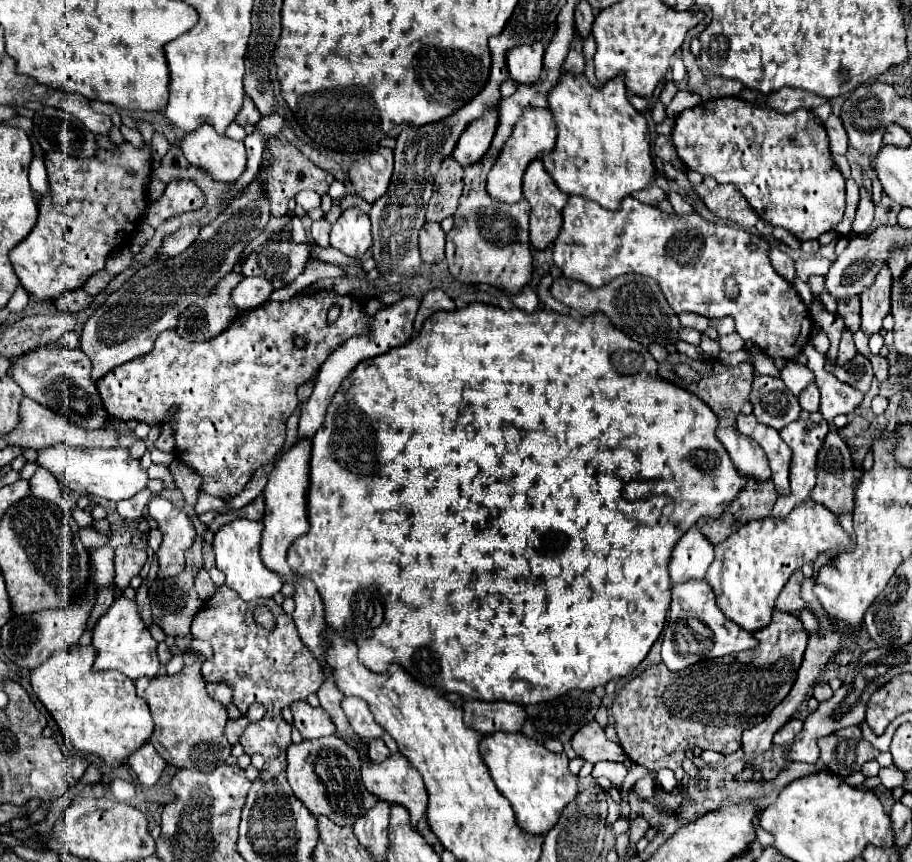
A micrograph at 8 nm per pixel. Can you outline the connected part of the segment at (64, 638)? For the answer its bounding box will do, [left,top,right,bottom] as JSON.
[1,588,95,668]

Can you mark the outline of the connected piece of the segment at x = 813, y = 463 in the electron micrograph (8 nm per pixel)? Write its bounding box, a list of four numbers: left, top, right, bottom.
[773,420,829,516]

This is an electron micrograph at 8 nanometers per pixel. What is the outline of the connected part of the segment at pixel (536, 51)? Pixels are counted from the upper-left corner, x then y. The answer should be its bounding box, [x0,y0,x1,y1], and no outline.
[507,44,543,84]

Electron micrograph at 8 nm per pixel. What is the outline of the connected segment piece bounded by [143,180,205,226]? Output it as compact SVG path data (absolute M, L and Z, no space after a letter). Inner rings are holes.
M193 180L169 182L163 196L159 200L149 202L143 222L147 222L149 226L159 226L159 222L165 222L167 218L179 216L189 210L199 210L203 202L205 194Z

